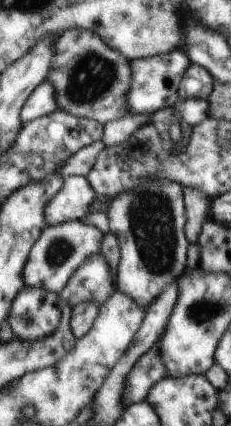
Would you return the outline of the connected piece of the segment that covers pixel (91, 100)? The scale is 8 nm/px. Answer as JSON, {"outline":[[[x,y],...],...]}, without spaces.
{"outline":[[[80,30],[80,34],[64,32],[57,38],[55,54],[51,61],[51,71],[46,77],[53,87],[53,98],[60,111],[76,117],[85,117],[106,124],[130,114],[127,106],[127,92],[131,86],[131,60],[111,50],[90,30]]]}

